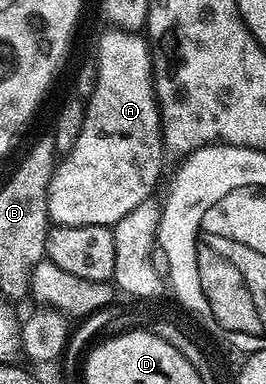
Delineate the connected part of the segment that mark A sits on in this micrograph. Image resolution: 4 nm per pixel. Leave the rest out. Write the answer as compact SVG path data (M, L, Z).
M121 30L117 34L104 38L104 46L94 50L94 64L97 67L97 86L91 98L86 101L84 110L84 122L82 131L78 139L74 139L74 147L70 147L59 158L56 169L53 171L53 177L50 179L48 187L48 220L52 225L107 225L114 227L138 203L149 200L156 189L156 184L160 181L160 172L164 169L164 157L166 150L164 147L164 134L160 132L160 106L156 103L156 90L154 88L154 78L152 76L152 50L149 42L145 40L139 32L127 32Z

